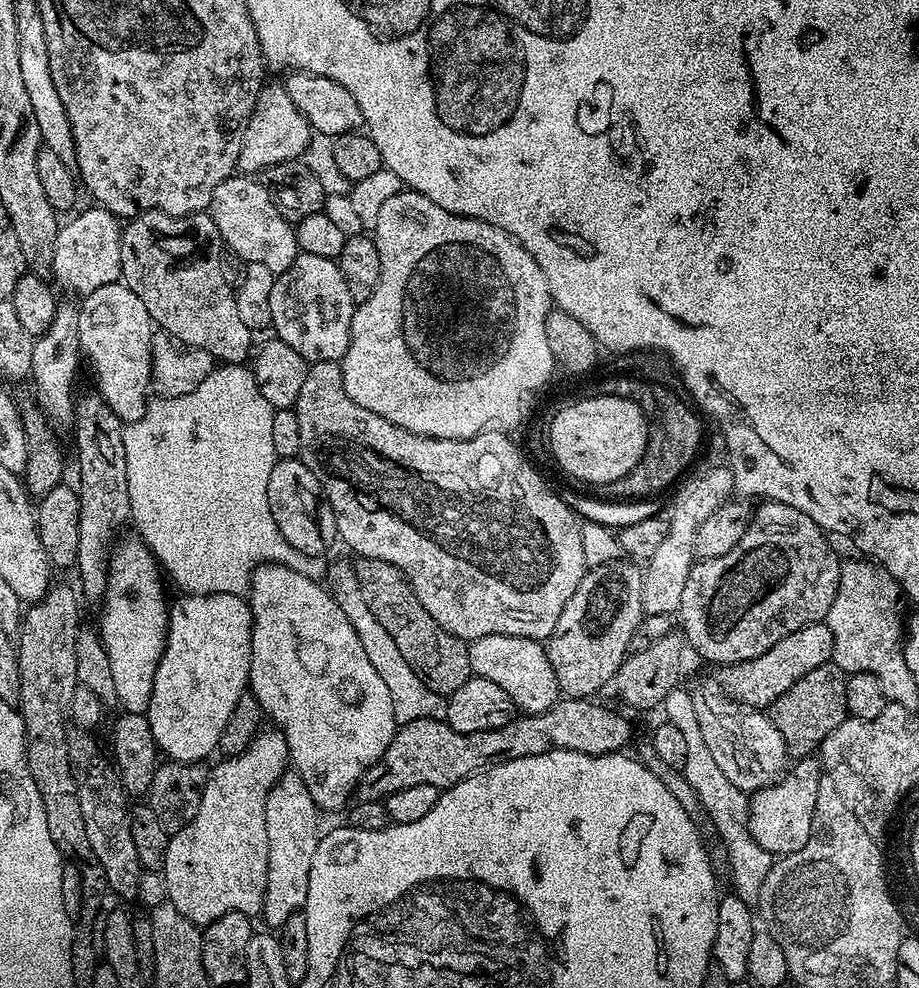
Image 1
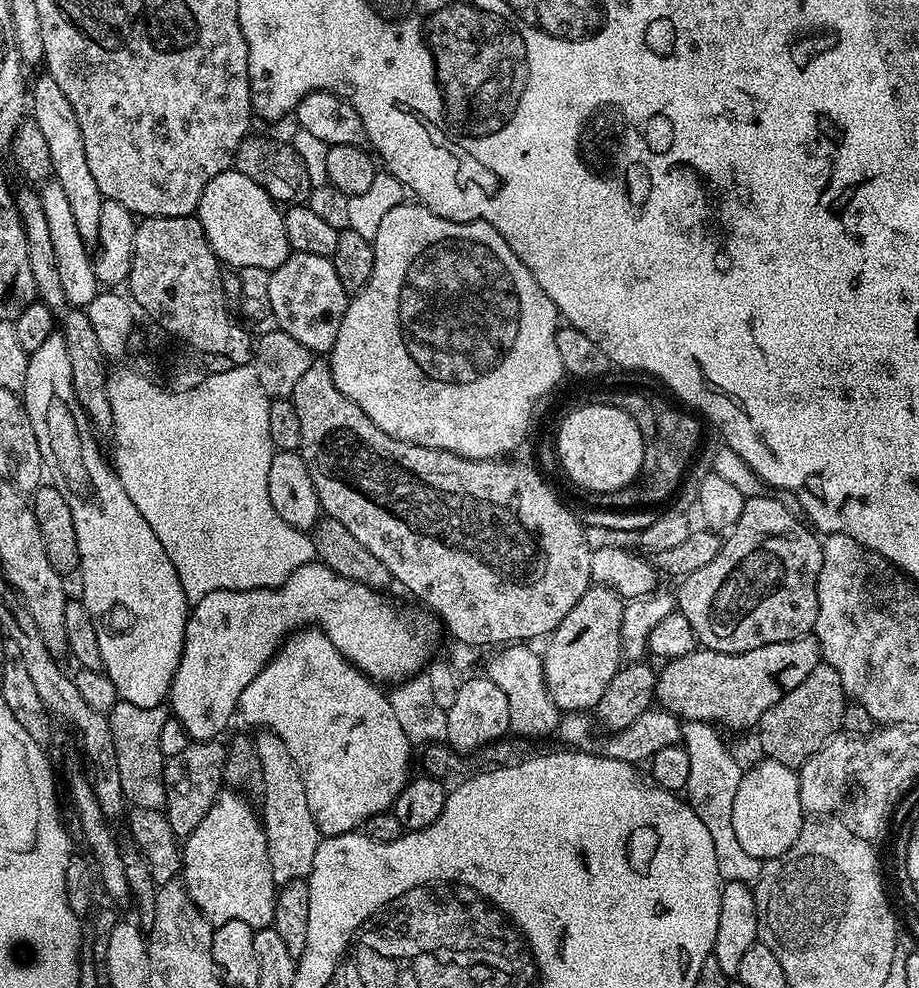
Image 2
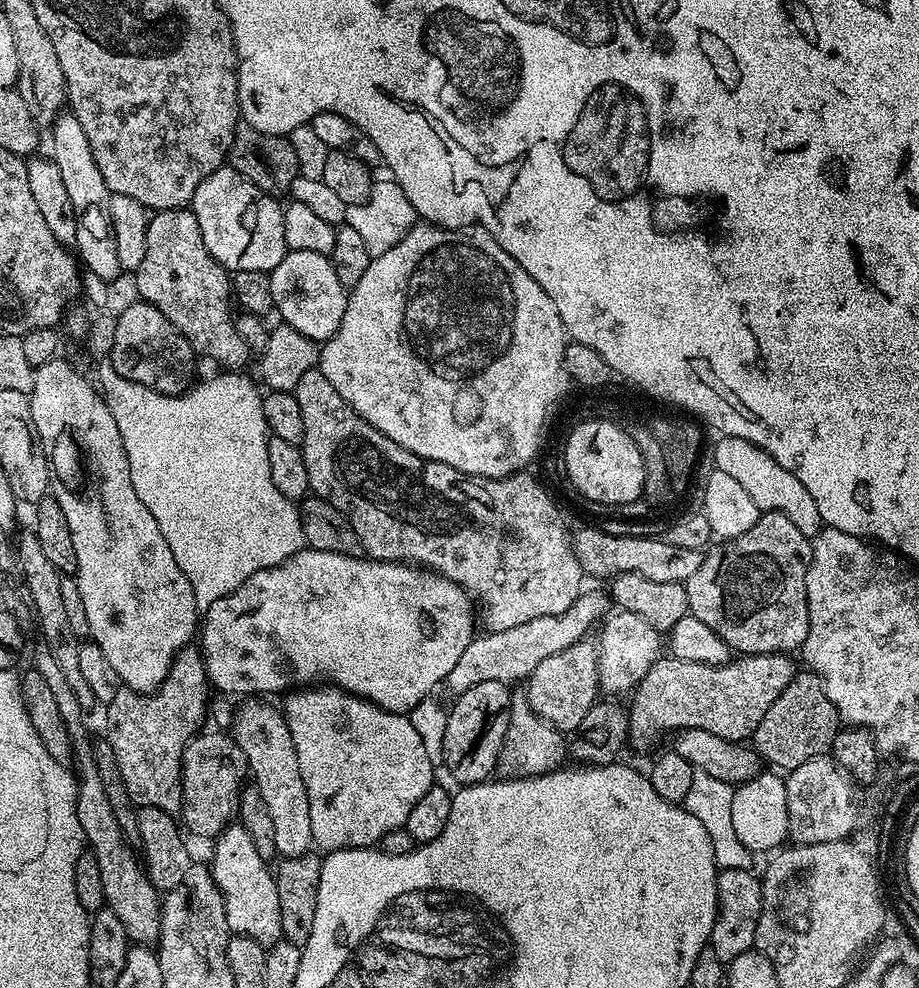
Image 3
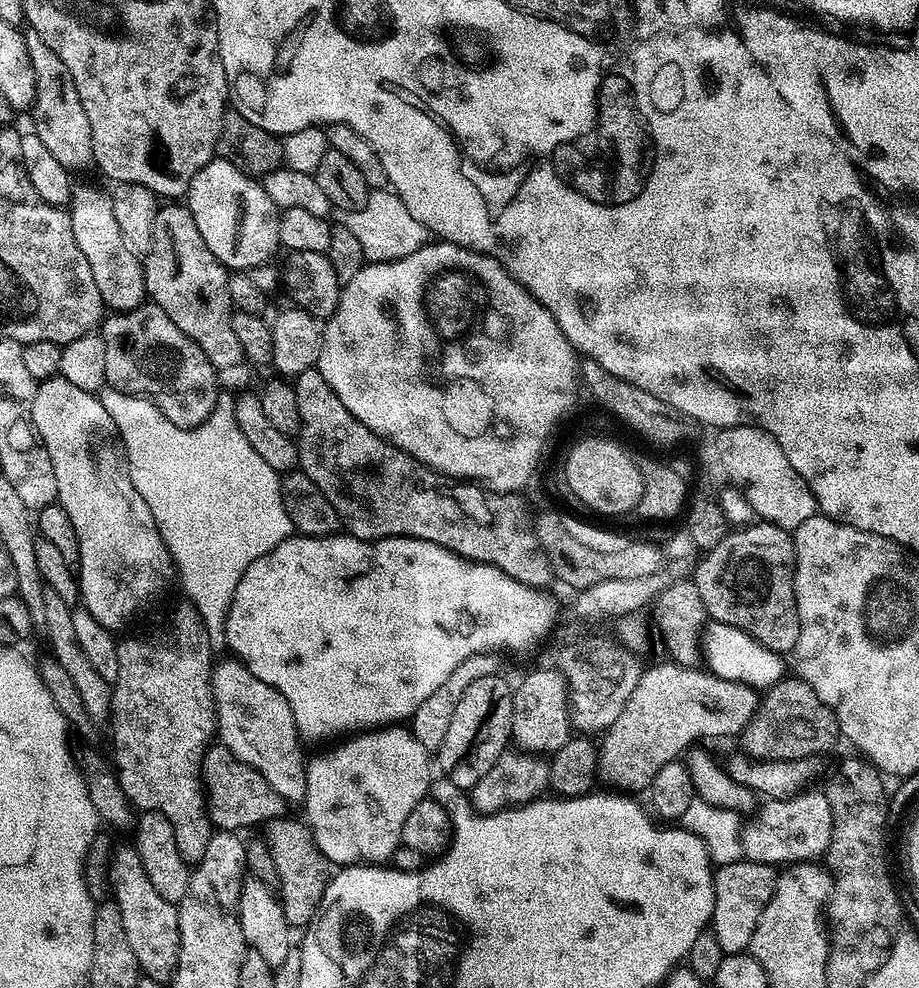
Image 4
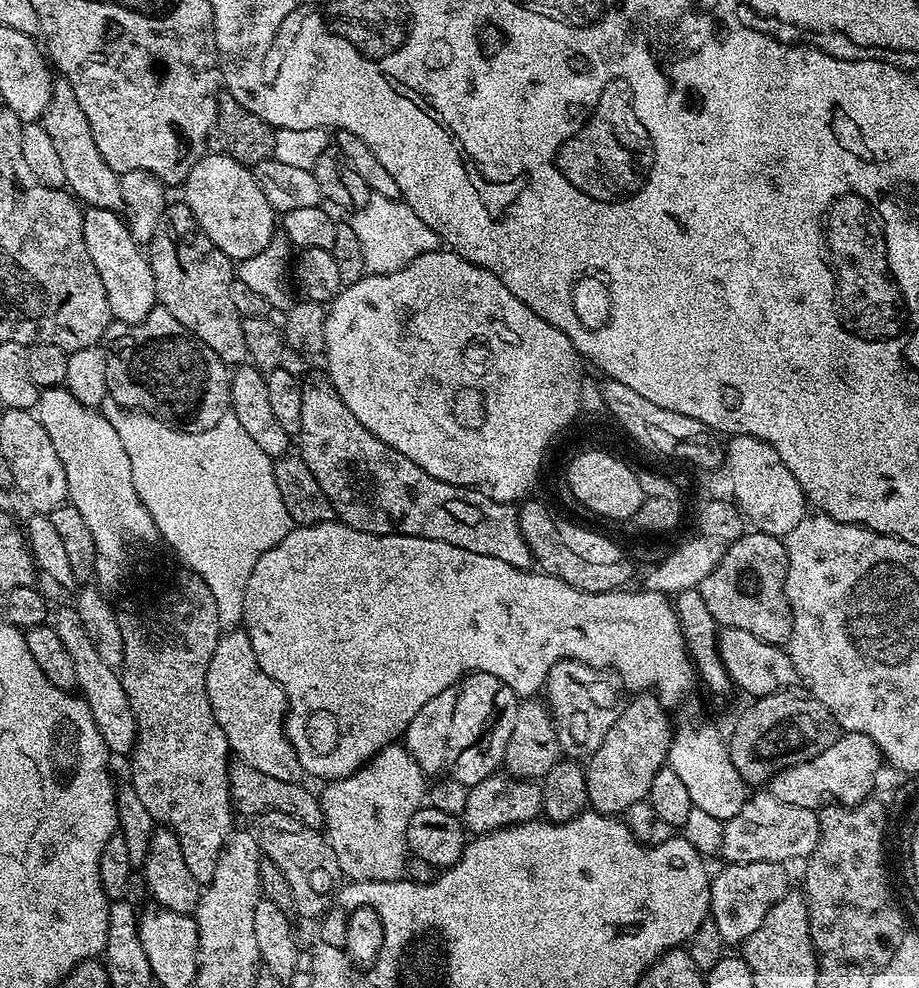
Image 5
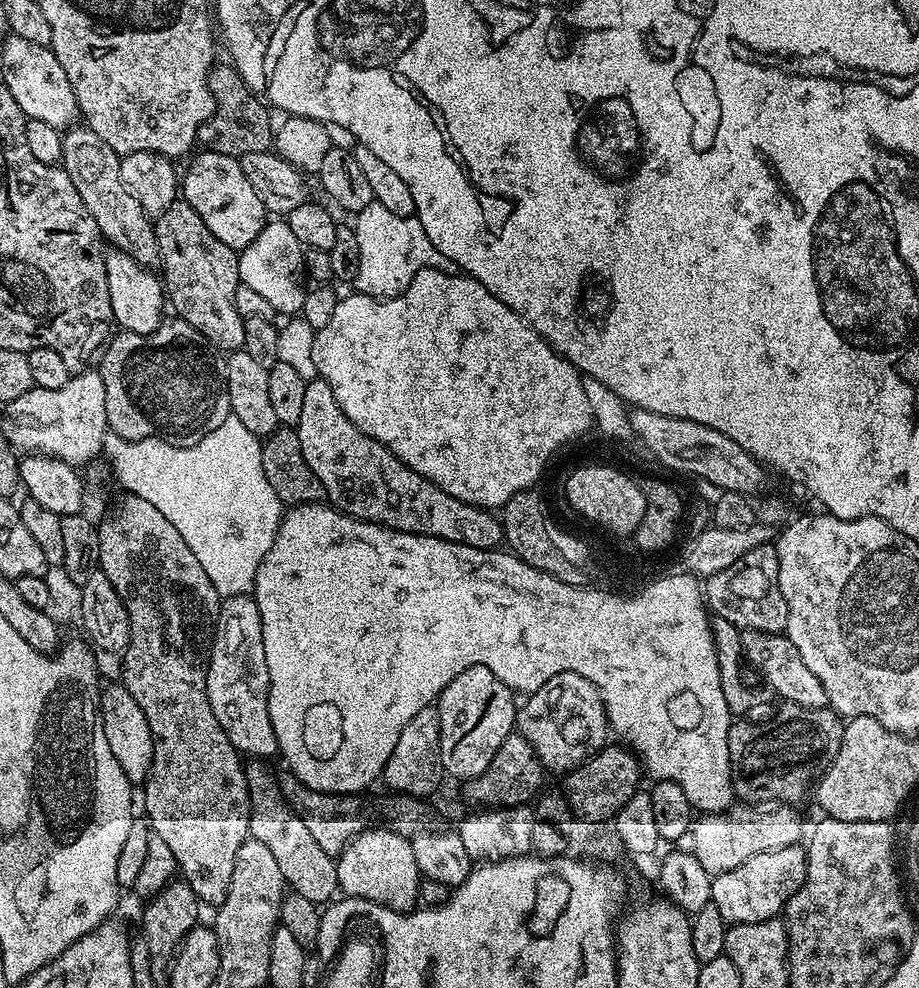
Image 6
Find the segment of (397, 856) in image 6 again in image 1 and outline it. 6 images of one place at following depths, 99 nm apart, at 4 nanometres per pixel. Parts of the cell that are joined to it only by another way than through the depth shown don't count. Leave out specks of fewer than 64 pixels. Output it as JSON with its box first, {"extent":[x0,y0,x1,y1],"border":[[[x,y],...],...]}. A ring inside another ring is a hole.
{"extent":[246,564,398,813],"border":[[[262,564],[252,571],[252,582],[248,586],[246,599],[252,608],[252,653],[250,654],[250,674],[248,675],[248,688],[252,697],[258,702],[261,713],[267,719],[269,716],[276,723],[273,725],[286,738],[291,767],[302,778],[302,782],[306,782],[306,790],[310,790],[310,798],[314,798],[317,809],[323,810],[325,813],[327,813],[326,811],[336,812],[340,807],[343,809],[353,799],[360,779],[364,777],[366,770],[379,762],[382,754],[386,754],[390,742],[396,736],[398,725],[394,718],[394,702],[390,702],[390,689],[386,687],[386,682],[382,682],[378,670],[374,670],[374,666],[370,663],[370,658],[367,656],[358,634],[354,634],[354,626],[350,626],[350,618],[346,618],[346,614],[342,614],[342,606],[338,606],[338,602],[323,583],[306,578],[294,570],[285,568],[282,564]]]}

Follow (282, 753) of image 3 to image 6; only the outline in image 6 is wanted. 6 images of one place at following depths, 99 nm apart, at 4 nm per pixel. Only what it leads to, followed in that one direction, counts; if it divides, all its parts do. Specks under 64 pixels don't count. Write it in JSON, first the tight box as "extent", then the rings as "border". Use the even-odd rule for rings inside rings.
{"extent":[206,595,279,758],"border":[[[251,595],[229,596],[221,603],[216,634],[210,649],[206,694],[214,718],[226,730],[226,738],[236,751],[254,758],[269,758],[279,753],[274,726],[270,726],[268,691],[270,674],[266,666],[266,650],[262,646],[262,616]]]}

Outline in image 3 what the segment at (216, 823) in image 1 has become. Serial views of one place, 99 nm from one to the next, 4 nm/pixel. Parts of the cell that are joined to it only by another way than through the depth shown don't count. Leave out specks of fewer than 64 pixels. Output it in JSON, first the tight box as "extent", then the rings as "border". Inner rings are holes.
{"extent":[210,822,282,946],"border":[[[239,822],[229,824],[219,836],[215,837],[213,844],[216,845],[212,848],[210,871],[218,890],[224,895],[224,909],[229,933],[254,938],[254,942],[265,946],[277,944],[282,938],[282,910],[278,910],[278,886],[269,861],[264,860],[262,854],[258,854],[254,840],[250,838],[250,834],[246,834],[244,825]]]}

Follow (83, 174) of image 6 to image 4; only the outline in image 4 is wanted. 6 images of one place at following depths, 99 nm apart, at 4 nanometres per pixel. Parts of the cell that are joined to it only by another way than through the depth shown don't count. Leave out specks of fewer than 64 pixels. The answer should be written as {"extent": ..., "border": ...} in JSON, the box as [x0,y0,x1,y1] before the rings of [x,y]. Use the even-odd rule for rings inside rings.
{"extent":[23,28,92,170],"border":[[[33,28],[23,29],[26,42],[26,54],[30,54],[30,66],[34,66],[34,90],[36,97],[30,109],[31,127],[42,143],[50,149],[50,154],[62,162],[69,170],[76,169],[78,164],[92,160],[92,135],[90,121],[86,119],[86,110],[82,110],[82,98],[78,98],[78,86],[74,86],[74,78],[70,78],[70,70],[66,70],[66,62],[38,38]]]}

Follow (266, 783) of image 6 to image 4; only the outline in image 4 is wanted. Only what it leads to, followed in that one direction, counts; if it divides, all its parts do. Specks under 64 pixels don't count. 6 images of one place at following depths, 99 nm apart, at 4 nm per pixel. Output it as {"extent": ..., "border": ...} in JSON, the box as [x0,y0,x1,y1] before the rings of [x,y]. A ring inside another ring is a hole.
{"extent":[266,818,330,930],"border":[[[300,818],[288,819],[267,821],[266,839],[270,854],[274,854],[274,867],[278,870],[278,895],[282,910],[286,914],[286,922],[293,929],[300,930],[311,922],[316,911],[320,909],[322,894],[330,879],[330,865],[322,850],[318,850],[307,823]]]}

